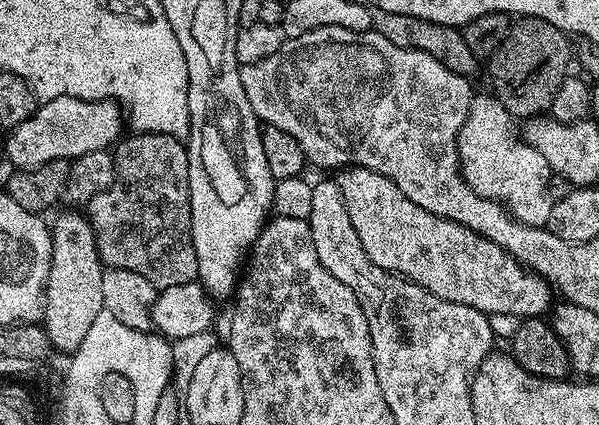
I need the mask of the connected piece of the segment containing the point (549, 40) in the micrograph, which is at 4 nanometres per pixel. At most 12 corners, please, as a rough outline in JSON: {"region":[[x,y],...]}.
{"region":[[510,25],[487,66],[514,119],[550,109],[571,70],[570,35]]}

